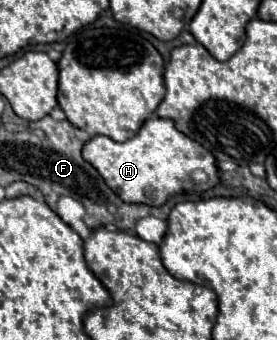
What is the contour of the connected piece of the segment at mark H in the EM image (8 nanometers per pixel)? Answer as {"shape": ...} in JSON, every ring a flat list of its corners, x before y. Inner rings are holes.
{"shape":[[156,115,148,117,140,131,124,143,116,143,110,137,92,137,82,147,82,157,94,165,102,175,106,185,118,193,126,203,144,203,144,205,164,205,166,199,174,193,184,191,204,191,214,187,218,179,216,159,210,151,198,145,194,139,180,133,170,119,160,119],[192,171,204,171,208,181,192,187]]}

